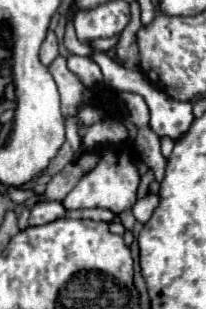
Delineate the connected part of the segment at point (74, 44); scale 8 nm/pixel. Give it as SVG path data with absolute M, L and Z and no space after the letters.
M68 20L68 26L66 26L66 36L64 36L64 44L66 48L72 52L72 54L89 56L92 53L92 48L86 44L82 44L78 38L76 38L76 32L74 32L74 26L72 26L72 20Z

